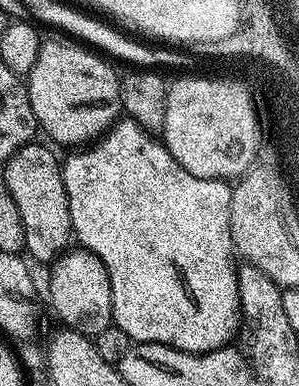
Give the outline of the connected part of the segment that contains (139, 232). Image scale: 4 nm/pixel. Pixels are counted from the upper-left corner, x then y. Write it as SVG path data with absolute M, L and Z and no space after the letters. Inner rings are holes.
M127 119L117 121L95 143L89 144L83 151L73 153L76 154L68 162L65 160L62 165L72 231L75 240L95 257L102 259L102 263L108 268L114 324L122 327L122 331L126 331L126 335L131 337L133 342L169 345L178 351L186 351L187 353L209 353L215 349L220 349L223 345L231 345L236 334L240 332L242 320L238 278L236 278L238 261L234 256L232 236L230 235L232 186L226 181L202 179L198 175L190 175L190 171L186 171L186 167L182 167L176 162L170 155L168 148L157 140L153 134L147 133L141 125Z

